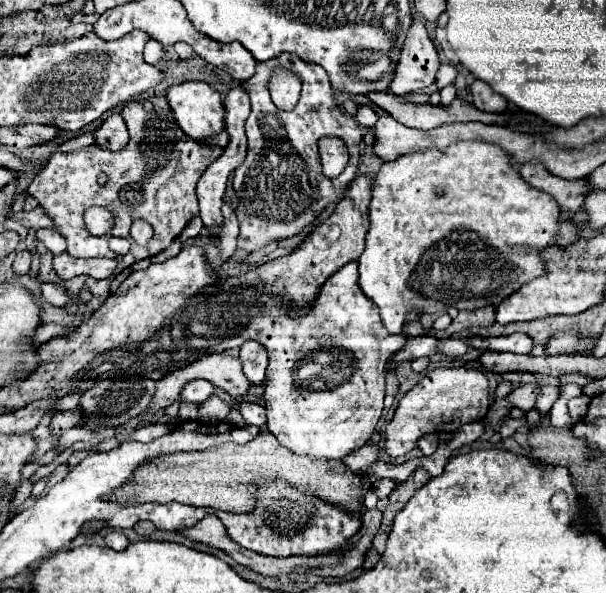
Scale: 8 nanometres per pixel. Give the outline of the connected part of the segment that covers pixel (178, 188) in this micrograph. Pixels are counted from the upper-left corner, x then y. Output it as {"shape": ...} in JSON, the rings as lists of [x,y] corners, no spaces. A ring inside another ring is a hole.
{"shape":[[[166,94],[130,102],[122,108],[126,126],[130,130],[130,142],[120,152],[108,152],[94,146],[76,150],[72,154],[52,154],[44,170],[32,180],[28,194],[32,194],[40,206],[46,208],[54,220],[54,228],[66,238],[68,250],[90,250],[92,238],[84,224],[84,210],[90,206],[102,206],[112,212],[114,228],[110,234],[124,234],[130,238],[130,226],[134,218],[142,218],[152,224],[154,236],[146,246],[132,246],[126,256],[118,258],[118,272],[130,268],[134,262],[152,258],[166,250],[172,240],[180,236],[186,224],[198,216],[196,182],[212,160],[222,156],[222,148],[208,146],[188,138],[174,120],[174,114],[166,102]],[[98,174],[108,174],[108,184],[98,186]],[[78,240],[76,244],[70,244]]]}

